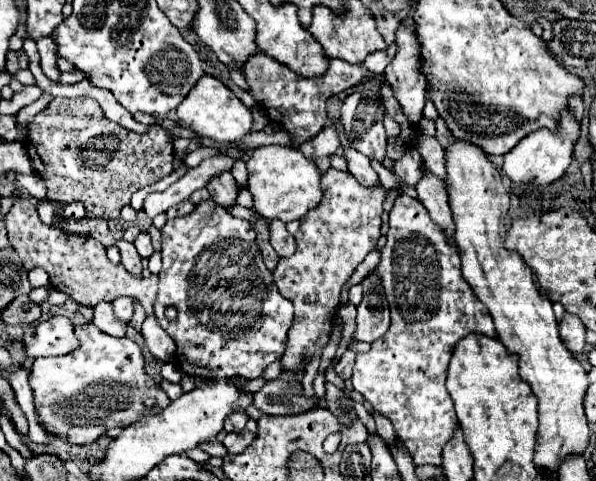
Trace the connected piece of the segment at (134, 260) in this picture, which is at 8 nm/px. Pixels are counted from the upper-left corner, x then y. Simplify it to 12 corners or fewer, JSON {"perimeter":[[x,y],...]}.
{"perimeter":[[117,240],[121,264],[133,276],[141,276],[141,256],[135,246]]}

